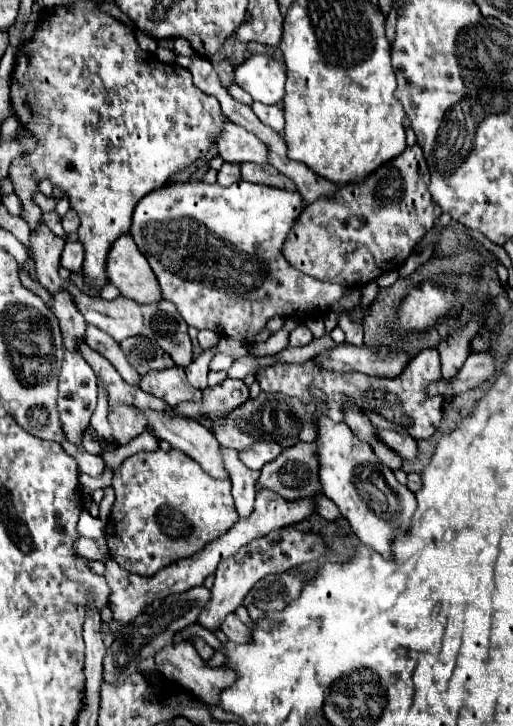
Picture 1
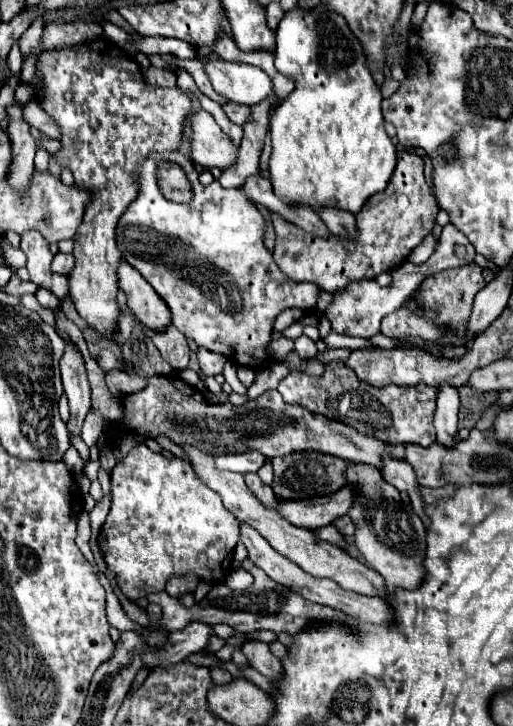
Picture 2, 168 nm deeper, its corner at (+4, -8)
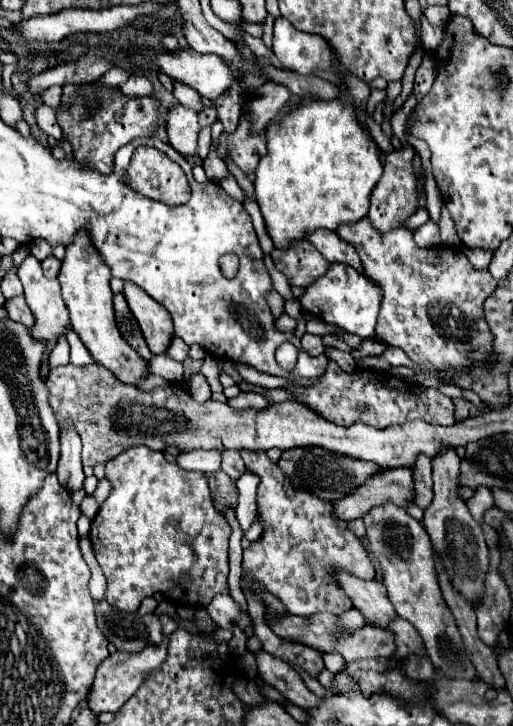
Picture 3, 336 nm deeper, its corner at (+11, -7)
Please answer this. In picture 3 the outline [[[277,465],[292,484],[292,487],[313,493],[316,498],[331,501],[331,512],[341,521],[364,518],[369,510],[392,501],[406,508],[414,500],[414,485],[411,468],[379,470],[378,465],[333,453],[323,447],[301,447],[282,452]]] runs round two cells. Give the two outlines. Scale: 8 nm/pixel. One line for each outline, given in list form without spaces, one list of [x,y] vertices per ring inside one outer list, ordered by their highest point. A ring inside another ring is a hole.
[[[301,447],[288,449],[282,452],[282,457],[278,459],[277,465],[282,473],[292,484],[292,487],[313,493],[316,498],[325,499],[325,501],[340,500],[347,495],[352,494],[354,490],[371,475],[378,472],[378,465],[369,461],[361,461],[333,453],[323,449],[323,447]]]
[[[411,468],[378,470],[365,483],[359,485],[352,494],[331,502],[331,512],[341,521],[364,518],[369,510],[392,501],[406,508],[414,500],[414,485]]]

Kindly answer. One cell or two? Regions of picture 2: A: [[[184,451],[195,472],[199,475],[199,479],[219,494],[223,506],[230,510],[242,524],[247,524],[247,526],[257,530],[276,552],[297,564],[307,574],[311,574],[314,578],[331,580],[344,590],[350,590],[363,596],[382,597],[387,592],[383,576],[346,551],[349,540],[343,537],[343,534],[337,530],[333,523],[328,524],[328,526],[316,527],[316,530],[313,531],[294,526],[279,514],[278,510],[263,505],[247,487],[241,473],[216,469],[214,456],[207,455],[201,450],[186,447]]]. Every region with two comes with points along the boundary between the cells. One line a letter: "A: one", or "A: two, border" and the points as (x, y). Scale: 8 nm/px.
A: two, border (312, 531), (316, 537), (345, 550)

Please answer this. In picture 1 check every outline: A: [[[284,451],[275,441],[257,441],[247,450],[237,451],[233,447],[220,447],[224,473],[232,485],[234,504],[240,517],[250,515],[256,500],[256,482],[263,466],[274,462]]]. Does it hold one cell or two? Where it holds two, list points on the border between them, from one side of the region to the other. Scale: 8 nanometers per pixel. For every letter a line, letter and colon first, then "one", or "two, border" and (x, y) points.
A: two, border (239, 452), (238, 457), (243, 462), (252, 469), (259, 471)

